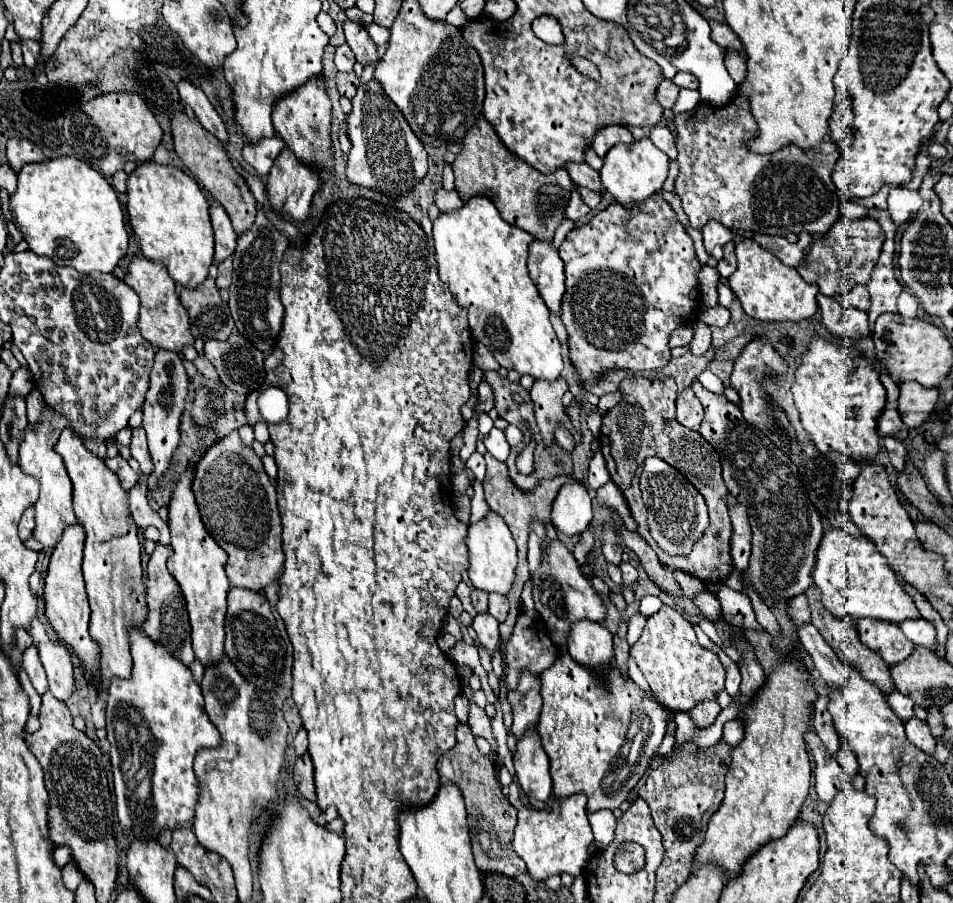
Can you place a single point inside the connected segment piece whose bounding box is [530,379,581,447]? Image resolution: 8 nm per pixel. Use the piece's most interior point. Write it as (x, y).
(547, 397)

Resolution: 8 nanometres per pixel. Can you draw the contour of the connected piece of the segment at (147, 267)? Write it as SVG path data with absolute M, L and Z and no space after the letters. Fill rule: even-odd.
M136 255L128 267L128 277L124 279L126 285L130 285L138 297L140 297L140 333L142 337L152 343L156 349L166 349L174 353L182 353L186 345L194 345L194 337L190 333L190 321L188 311L180 305L176 283L168 275L166 267L160 263L150 263L150 259Z

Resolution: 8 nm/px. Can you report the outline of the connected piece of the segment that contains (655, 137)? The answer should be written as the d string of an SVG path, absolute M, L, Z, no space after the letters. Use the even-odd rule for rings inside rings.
M656 125L656 127L652 127L652 131L650 131L650 141L660 149L660 151L664 151L670 159L676 159L678 157L678 149L676 149L676 141L674 141L674 137L672 137L672 133L670 133L670 129L666 127L666 125Z

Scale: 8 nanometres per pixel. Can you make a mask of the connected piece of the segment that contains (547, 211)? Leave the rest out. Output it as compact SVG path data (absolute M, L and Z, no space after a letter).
M482 117L476 121L474 129L466 133L462 151L456 157L452 169L456 177L456 191L462 201L472 199L474 195L486 195L488 199L492 199L492 203L496 203L496 209L500 211L504 221L528 231L536 239L550 241L556 227L566 217L566 203L570 201L570 191L574 187L566 169L556 169L548 175L532 169L528 163L516 159L510 151L506 151L494 127Z

